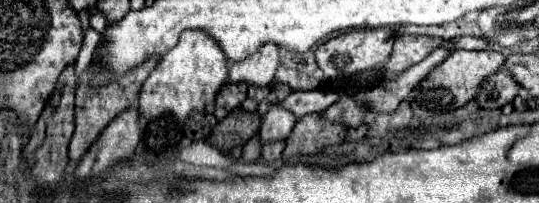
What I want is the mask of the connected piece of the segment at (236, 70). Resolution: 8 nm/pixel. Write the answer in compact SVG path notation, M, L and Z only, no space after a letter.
M266 43L262 45L254 55L246 57L240 63L230 65L230 77L228 81L246 81L248 85L270 85L274 81L276 69L278 69L278 45Z

